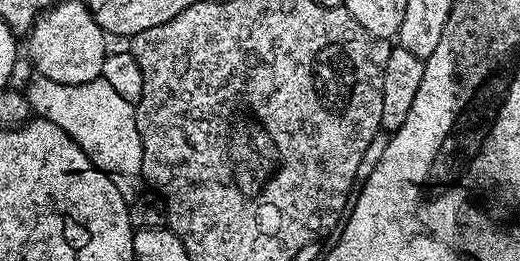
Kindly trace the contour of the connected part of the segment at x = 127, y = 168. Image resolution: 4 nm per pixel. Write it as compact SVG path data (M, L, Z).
M37 74L23 88L30 109L40 119L55 122L91 158L99 170L113 177L115 186L126 198L138 195L137 180L141 175L141 135L137 129L137 113L107 82L100 78L86 84L51 82L51 78Z

